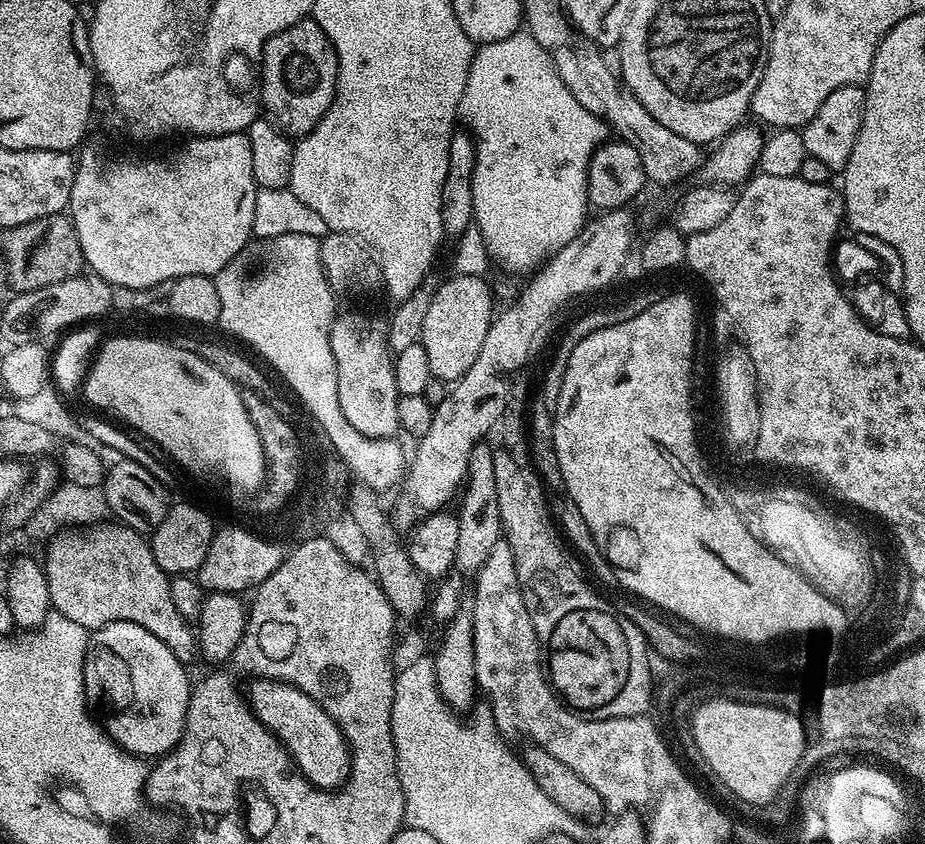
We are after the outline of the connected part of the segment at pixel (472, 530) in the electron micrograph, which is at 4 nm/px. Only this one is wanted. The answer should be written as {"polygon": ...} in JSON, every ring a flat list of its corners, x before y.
{"polygon":[[479,442,472,445,472,452,468,456,468,475,466,477,466,483,462,488,462,496,464,492,464,501,460,504,460,512,456,516,456,521,458,522,458,546,456,547,456,561,455,567,457,569,461,568,464,572,469,572,469,574,475,573,482,566,482,562,486,562,486,554,490,554,490,550,494,550,494,546,502,539,502,529,500,526,500,511,498,510,498,490,494,486,494,458,492,457,493,449,491,447,487,448,487,443]]}

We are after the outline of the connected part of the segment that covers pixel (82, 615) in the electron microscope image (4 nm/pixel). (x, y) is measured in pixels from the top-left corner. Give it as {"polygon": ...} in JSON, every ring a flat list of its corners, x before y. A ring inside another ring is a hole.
{"polygon":[[119,522,108,523,89,527,89,532,64,530,47,541,48,553,42,557,42,565,48,578,51,607,70,618,70,622,78,622,78,626,89,630,101,628,110,622,134,622,150,630,150,634,161,640,181,664,191,665,191,660,198,656,198,636,193,625,178,614,174,598,170,598,170,577,160,569,158,562,154,562,151,543,130,527]]}

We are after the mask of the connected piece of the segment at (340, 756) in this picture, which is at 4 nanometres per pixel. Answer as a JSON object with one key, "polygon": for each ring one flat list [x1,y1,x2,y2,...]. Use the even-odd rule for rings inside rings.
{"polygon":[[252,678,249,681,248,692,246,688,248,707,283,744,302,775,316,788,335,790,341,787,344,781,348,779,350,753,348,743,344,741,342,730,336,725,334,718,330,718,330,714,326,714,326,710,322,706,318,706,318,702,314,702,314,698,310,698,305,692,298,690,292,684,284,684,281,680,266,680,263,678]]}

